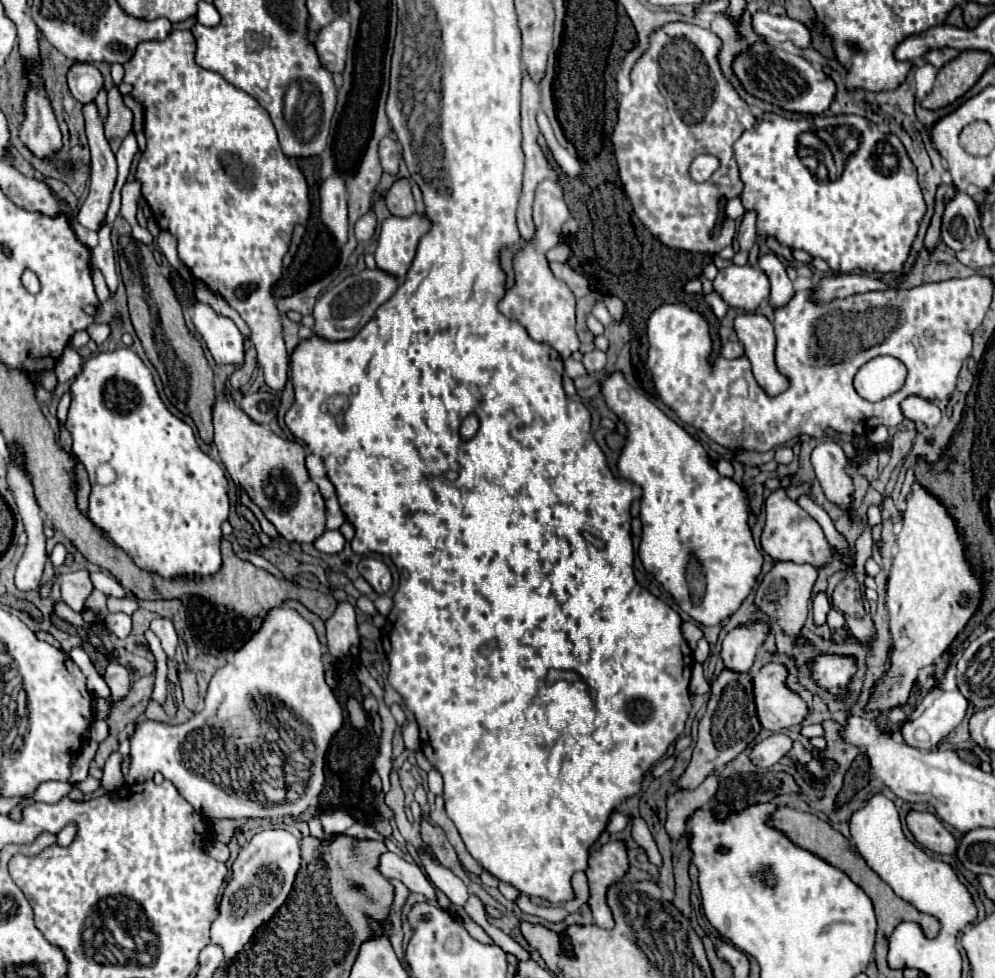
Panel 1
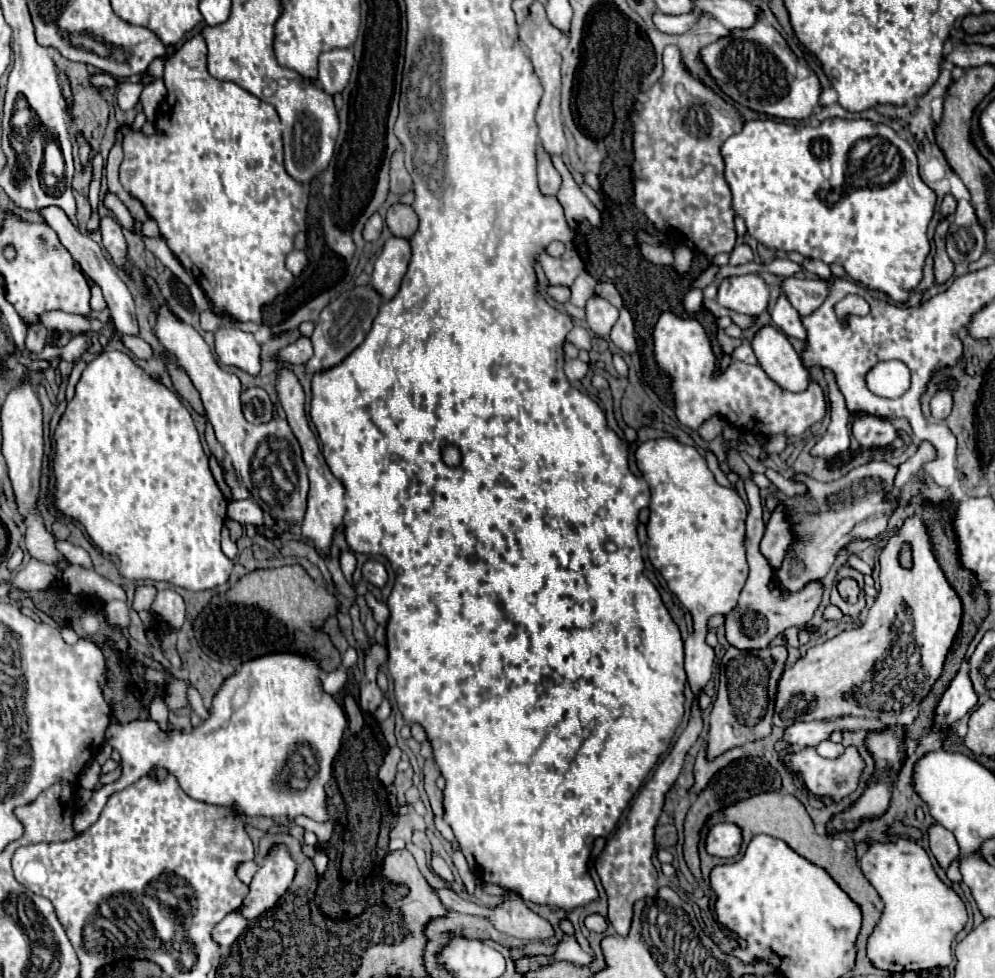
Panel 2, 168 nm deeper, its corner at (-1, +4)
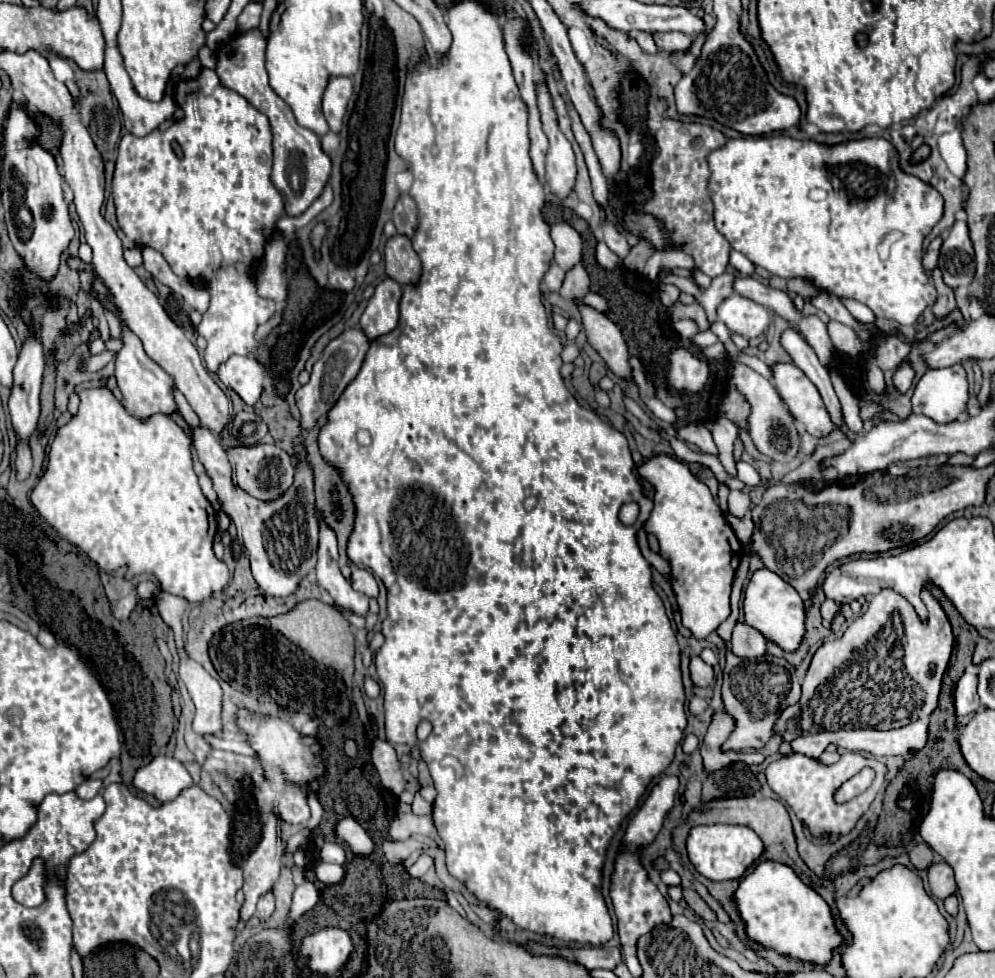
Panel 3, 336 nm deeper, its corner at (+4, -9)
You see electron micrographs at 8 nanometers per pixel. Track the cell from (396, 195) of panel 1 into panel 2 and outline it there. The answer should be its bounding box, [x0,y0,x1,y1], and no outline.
[386,205,418,239]

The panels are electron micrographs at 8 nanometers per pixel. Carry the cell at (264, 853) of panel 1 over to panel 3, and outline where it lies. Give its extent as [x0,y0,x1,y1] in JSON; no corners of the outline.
[257,892,275,922]

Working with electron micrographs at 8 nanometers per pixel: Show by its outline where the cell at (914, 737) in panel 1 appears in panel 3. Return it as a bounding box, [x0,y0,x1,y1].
[955,672,979,718]

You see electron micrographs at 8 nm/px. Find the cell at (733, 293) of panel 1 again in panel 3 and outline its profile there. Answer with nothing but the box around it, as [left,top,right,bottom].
[717,294,771,338]

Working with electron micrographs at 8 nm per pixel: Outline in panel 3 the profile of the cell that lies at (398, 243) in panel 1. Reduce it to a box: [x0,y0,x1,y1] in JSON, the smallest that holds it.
[361,278,401,340]

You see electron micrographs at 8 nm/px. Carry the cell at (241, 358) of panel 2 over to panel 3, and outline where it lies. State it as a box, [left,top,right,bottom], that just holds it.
[217,356,263,406]

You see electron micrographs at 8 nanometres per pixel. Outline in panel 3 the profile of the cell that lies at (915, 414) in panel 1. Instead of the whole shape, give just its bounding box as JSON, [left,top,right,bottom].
[913,364,967,424]

